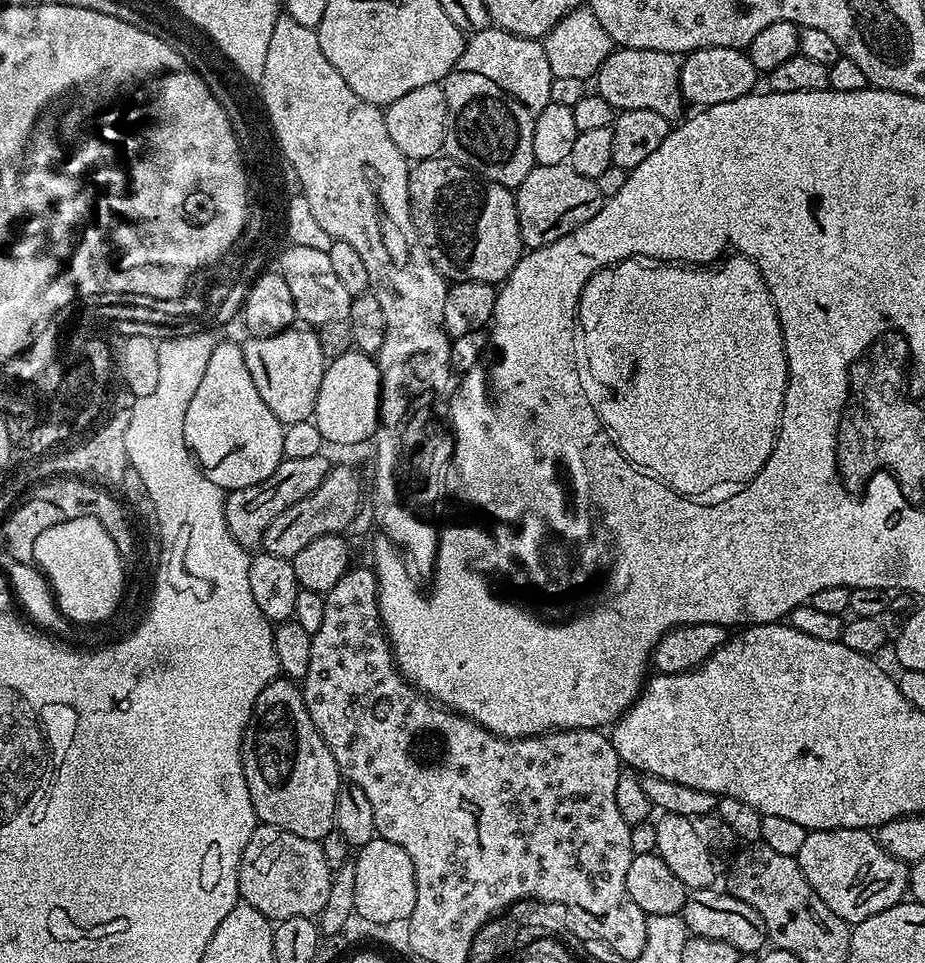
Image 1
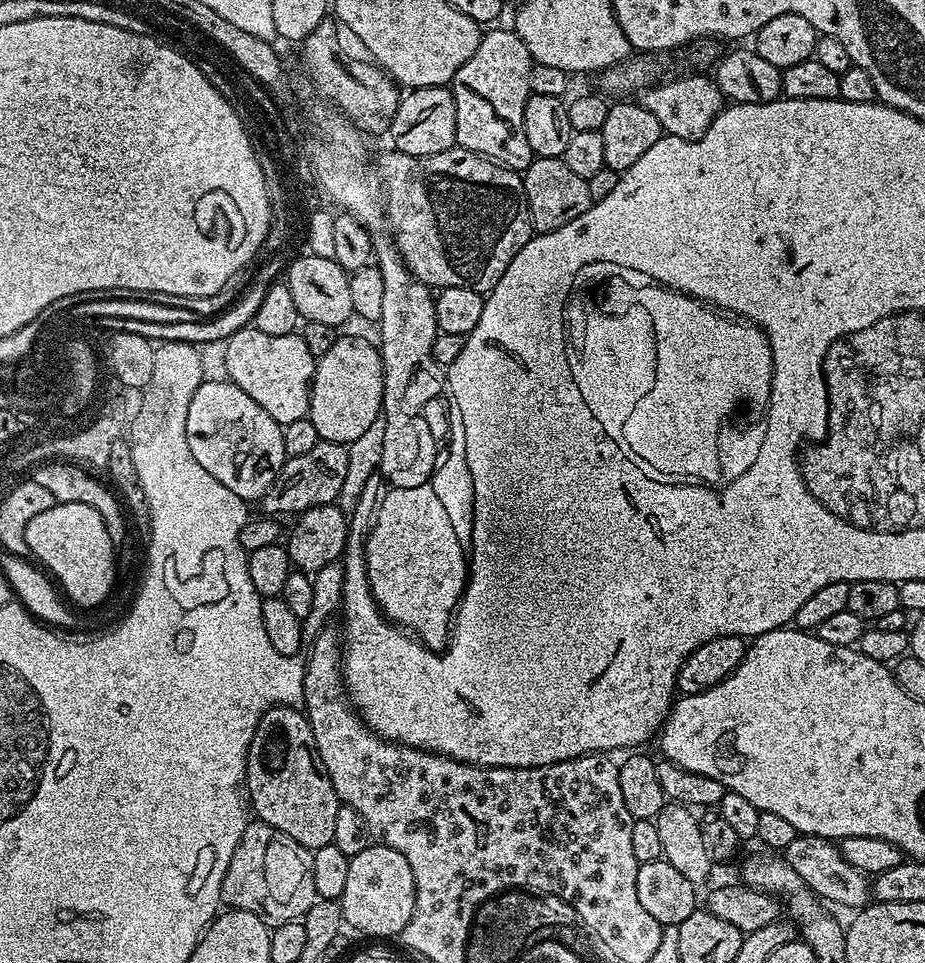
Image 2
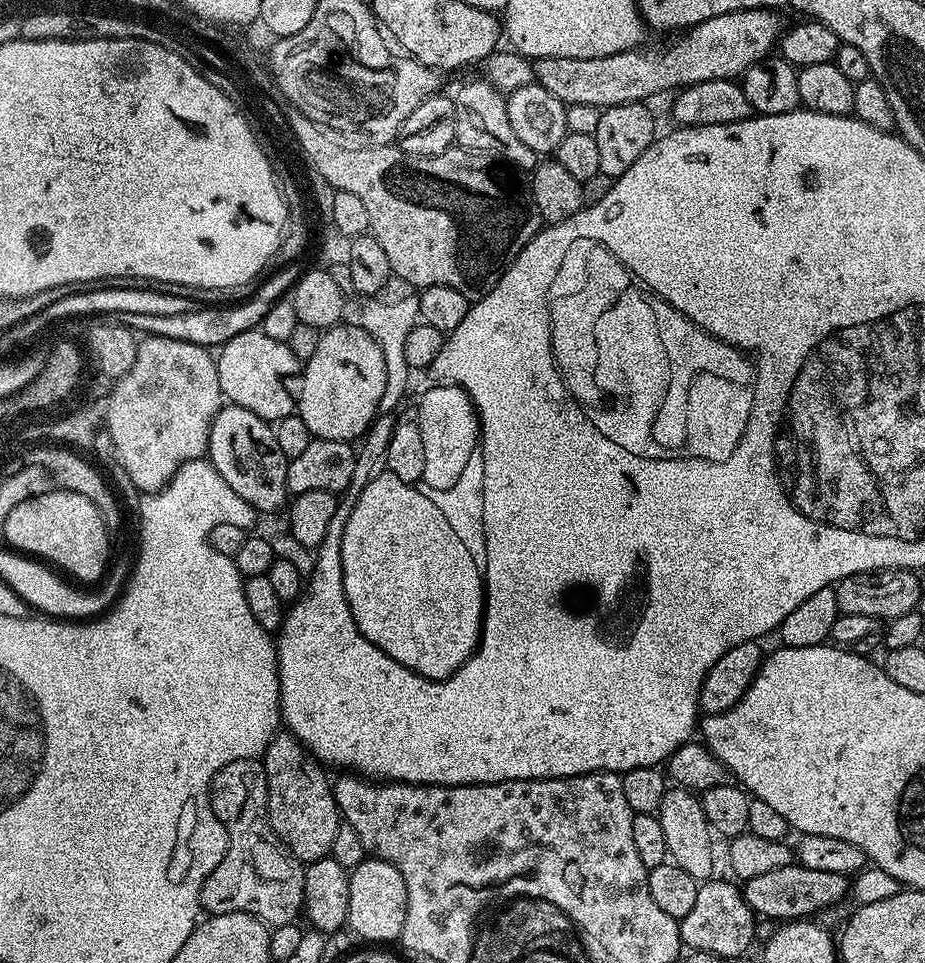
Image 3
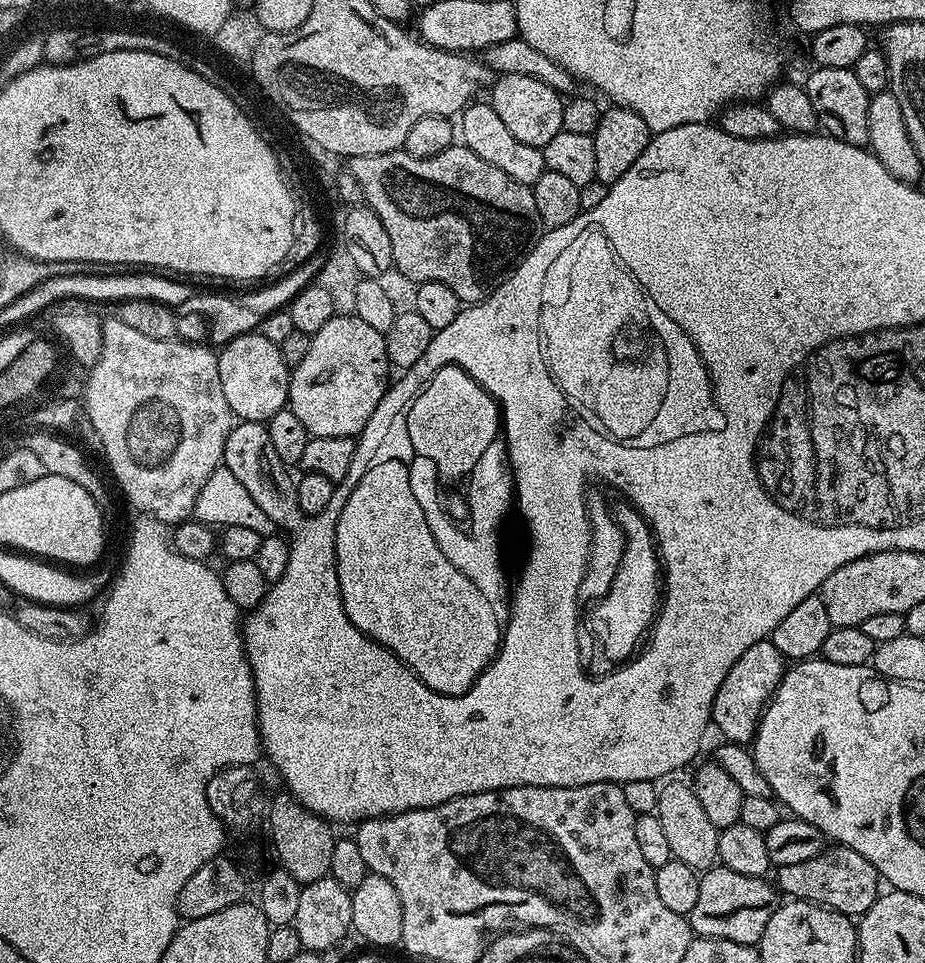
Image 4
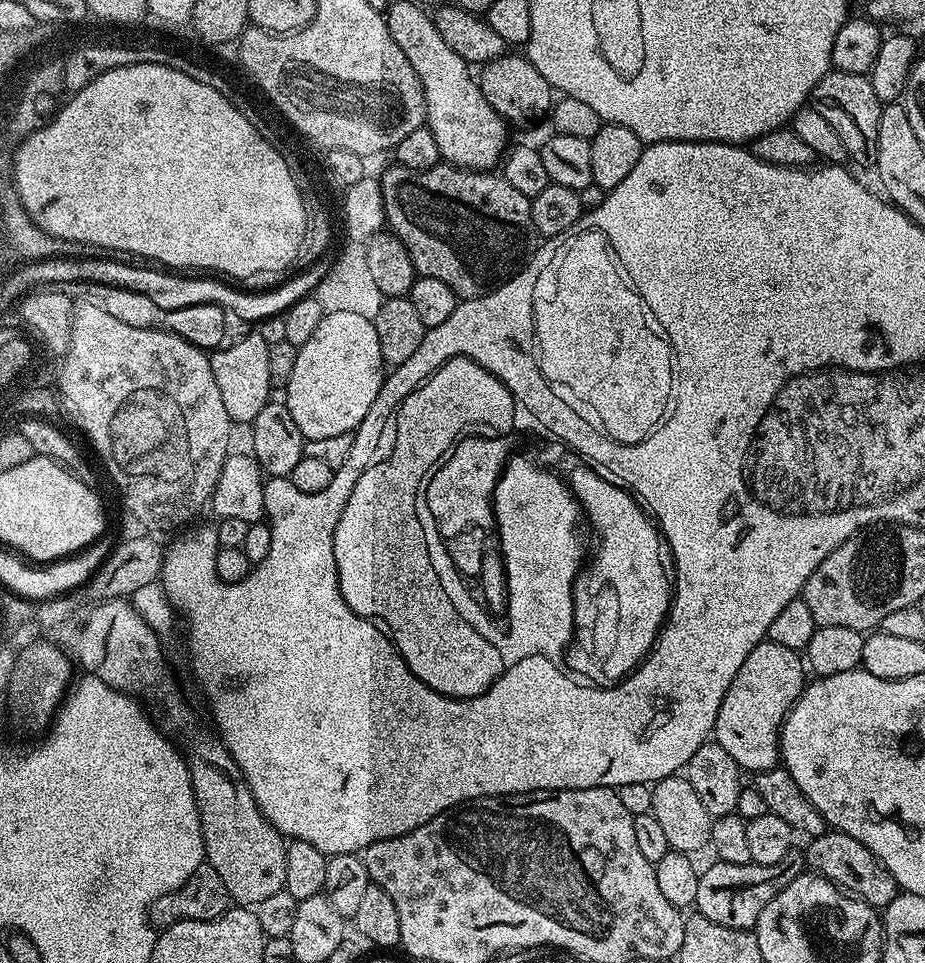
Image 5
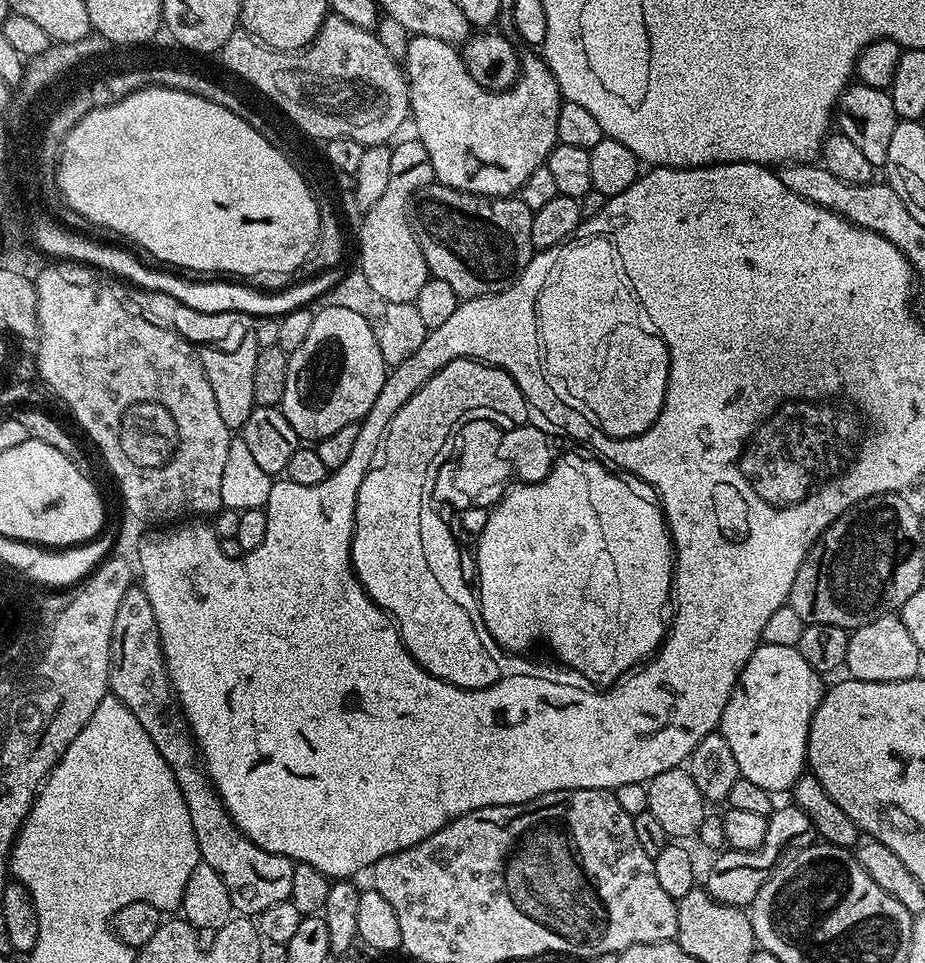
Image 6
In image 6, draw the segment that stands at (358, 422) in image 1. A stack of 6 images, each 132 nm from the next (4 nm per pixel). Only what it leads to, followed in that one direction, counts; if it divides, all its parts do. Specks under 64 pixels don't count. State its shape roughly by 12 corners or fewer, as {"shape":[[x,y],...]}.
{"shape":[[321,308],[278,407],[315,442],[363,420],[385,375],[367,315]]}

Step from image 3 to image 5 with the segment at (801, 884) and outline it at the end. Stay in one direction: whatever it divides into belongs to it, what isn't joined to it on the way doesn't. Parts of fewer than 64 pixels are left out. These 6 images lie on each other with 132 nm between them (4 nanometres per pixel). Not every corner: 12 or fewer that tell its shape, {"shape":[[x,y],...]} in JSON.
{"shape":[[826,830],[806,864],[883,910],[898,894],[886,866],[858,838]]}

